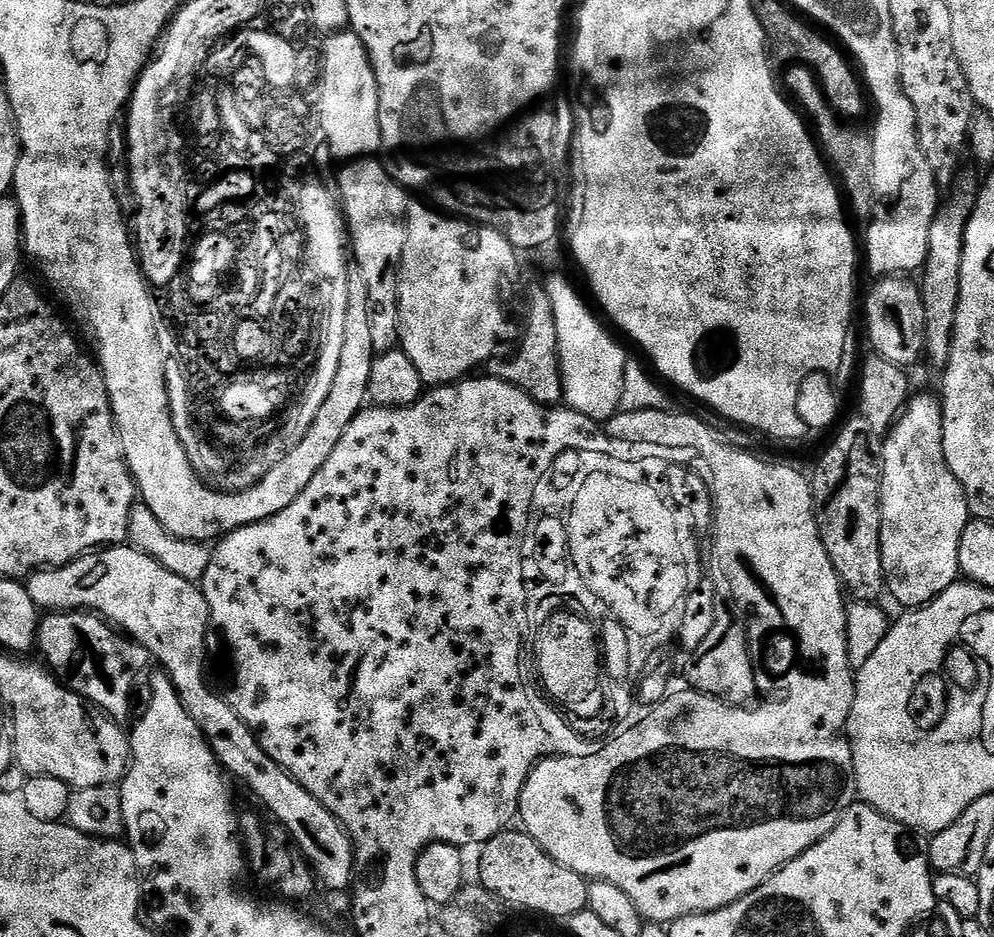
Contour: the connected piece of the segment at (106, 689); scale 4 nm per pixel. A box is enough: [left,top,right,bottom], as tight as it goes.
[38,611,132,722]

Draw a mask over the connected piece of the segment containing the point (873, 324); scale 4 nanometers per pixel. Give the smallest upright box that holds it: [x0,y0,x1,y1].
[864,275,926,369]

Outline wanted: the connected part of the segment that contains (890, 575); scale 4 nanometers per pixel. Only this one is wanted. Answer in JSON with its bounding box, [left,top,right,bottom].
[880,392,970,610]

